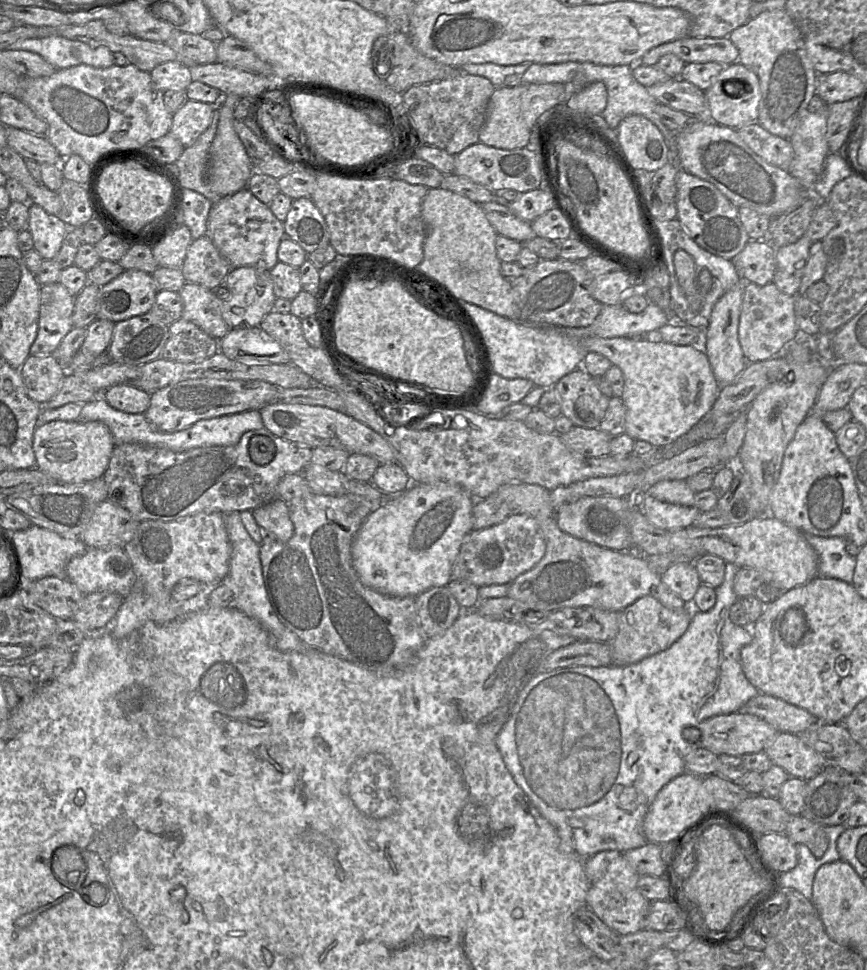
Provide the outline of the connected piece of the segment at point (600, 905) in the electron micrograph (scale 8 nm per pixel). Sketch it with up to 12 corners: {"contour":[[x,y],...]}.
{"contour":[[624,853],[584,859],[587,904],[620,935],[644,929],[651,902]]}

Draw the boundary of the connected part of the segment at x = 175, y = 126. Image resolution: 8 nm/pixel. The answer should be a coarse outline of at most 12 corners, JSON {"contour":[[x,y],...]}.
{"contour":[[186,100],[170,133],[184,147],[210,126],[216,105]]}

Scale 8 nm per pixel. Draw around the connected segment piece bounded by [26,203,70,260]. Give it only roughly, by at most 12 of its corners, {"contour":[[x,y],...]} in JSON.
{"contour":[[31,203],[26,228],[43,260],[55,259],[70,229]]}

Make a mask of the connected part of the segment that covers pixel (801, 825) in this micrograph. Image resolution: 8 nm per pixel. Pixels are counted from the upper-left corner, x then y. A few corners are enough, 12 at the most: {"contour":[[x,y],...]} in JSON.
{"contour":[[791,816],[785,833],[821,858],[829,844],[825,827]]}

